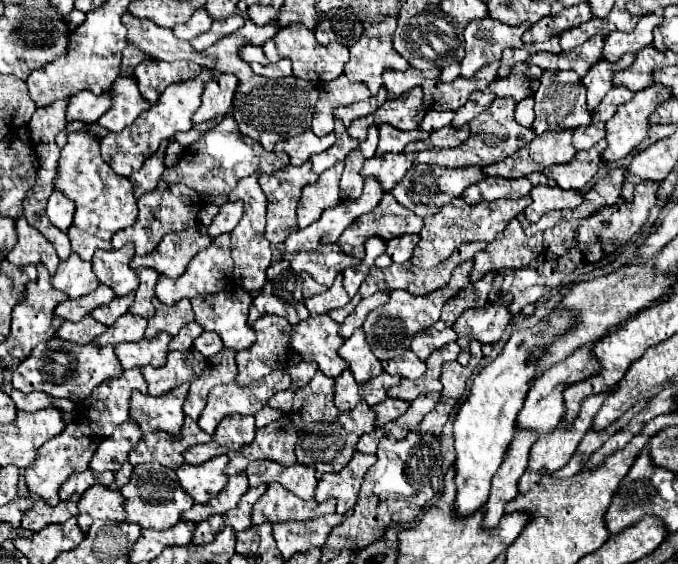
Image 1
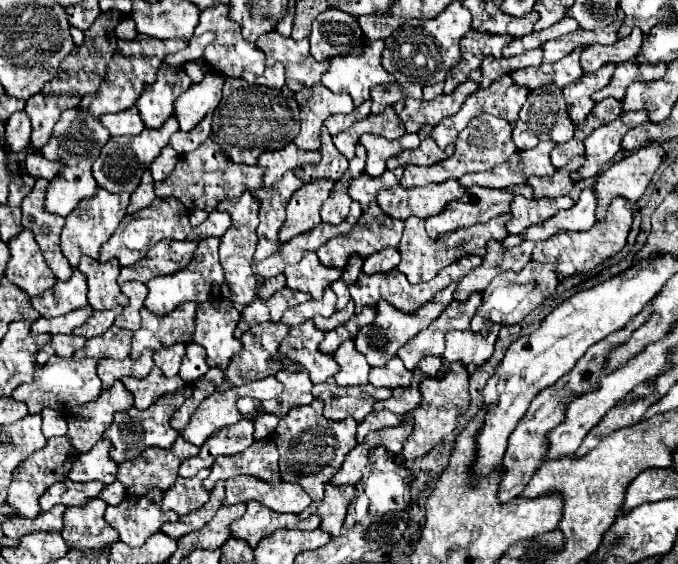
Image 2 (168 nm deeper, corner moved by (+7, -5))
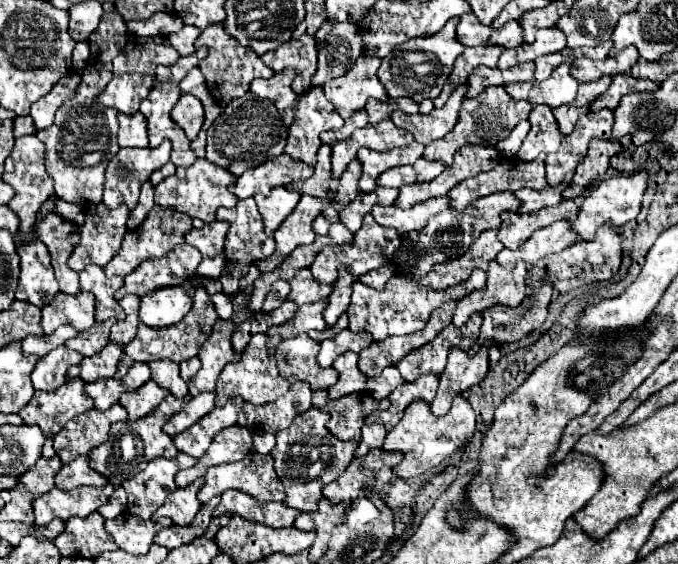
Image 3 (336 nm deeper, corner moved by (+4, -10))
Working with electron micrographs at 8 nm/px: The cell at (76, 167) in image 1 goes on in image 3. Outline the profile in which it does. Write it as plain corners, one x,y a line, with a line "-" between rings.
103,203
95,205
81,227
81,231
85,231
85,243
81,243
81,247
87,263
105,267
119,253
127,233
127,219
129,209
125,205
117,209
107,209

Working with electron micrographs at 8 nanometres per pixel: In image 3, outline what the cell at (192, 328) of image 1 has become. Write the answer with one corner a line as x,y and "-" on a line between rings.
151,361
149,367
151,367
151,379
155,383
159,383
159,387
171,391
171,395
175,399
183,399
189,393
187,383
179,377
179,365
177,363
171,363
171,361

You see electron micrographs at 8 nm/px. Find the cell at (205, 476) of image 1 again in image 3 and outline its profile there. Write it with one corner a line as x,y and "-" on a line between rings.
191,483
189,487
183,487
183,489
175,489
165,499
165,503
153,513
151,519
159,521
161,517
169,517
175,525
189,525
195,519
197,511
201,509
197,491
199,491
197,483

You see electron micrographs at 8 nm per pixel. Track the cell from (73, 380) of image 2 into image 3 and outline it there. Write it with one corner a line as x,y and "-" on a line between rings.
75,379
71,383
63,383
53,393
37,391
31,403
19,411
19,415
27,425
37,423
45,437
53,437
63,429
67,421
77,419
77,415
93,409
93,403
85,395
83,387
85,383
81,379

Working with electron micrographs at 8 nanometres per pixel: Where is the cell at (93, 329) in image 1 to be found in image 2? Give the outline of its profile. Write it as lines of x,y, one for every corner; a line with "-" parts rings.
58,334
52,336
52,340
38,352
36,356
36,364
42,366
46,364
52,356
60,356
60,358
72,358
72,354
82,348
86,344
84,336
74,336
74,334

